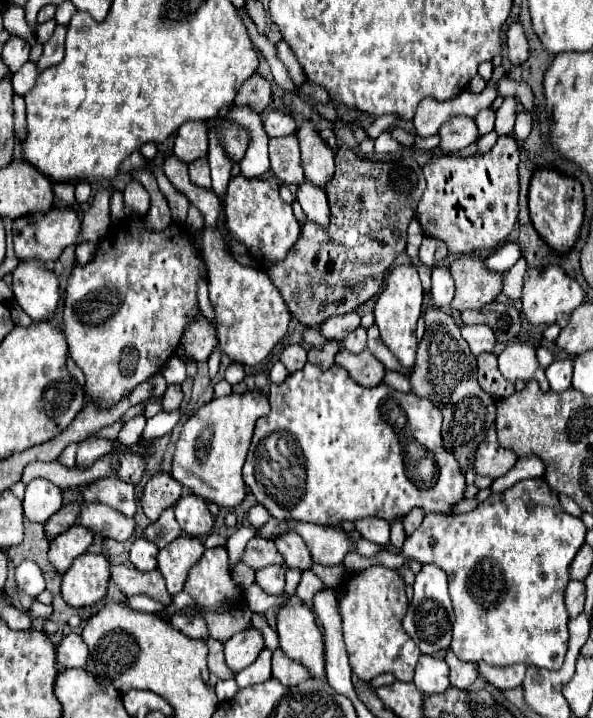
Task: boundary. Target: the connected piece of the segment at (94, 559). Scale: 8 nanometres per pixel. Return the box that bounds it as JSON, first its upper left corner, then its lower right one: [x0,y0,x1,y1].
[61,554,109,606]

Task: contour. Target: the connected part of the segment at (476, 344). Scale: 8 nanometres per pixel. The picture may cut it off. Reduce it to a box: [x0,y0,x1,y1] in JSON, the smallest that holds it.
[463,324,495,356]

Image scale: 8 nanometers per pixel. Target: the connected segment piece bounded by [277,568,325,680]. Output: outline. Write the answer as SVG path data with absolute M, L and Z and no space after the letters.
M287 568L285 574L285 590L283 594L287 596L285 604L277 612L277 634L279 634L279 646L281 650L289 656L299 660L305 668L313 672L313 678L325 680L325 656L323 656L323 634L315 624L315 614L313 610L297 596L295 588L301 580L301 572L295 572L295 568Z

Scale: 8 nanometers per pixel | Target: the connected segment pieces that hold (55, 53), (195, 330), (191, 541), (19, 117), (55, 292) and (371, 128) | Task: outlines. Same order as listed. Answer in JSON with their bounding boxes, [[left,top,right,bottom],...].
[[37,26,65,72],[181,316,217,360],[159,538,203,596],[13,96,27,142],[13,260,59,320],[363,114,399,138]]

